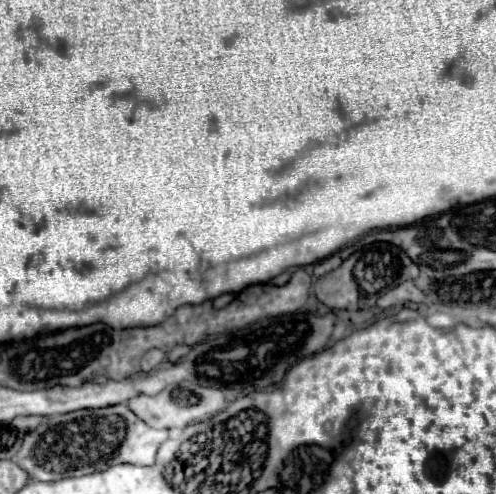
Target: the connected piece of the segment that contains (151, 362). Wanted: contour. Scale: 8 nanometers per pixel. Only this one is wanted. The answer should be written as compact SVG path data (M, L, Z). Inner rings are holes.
M151 349L151 351L147 351L147 353L143 355L143 359L141 359L141 371L145 371L145 373L153 371L163 359L165 359L165 353L163 353L161 349Z

